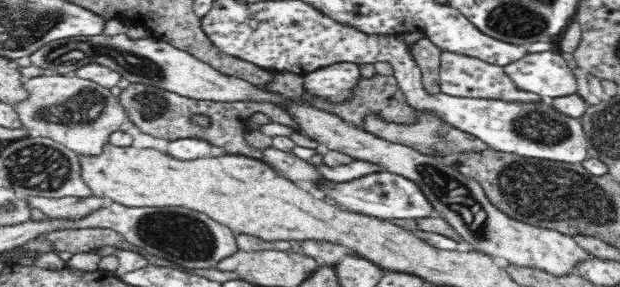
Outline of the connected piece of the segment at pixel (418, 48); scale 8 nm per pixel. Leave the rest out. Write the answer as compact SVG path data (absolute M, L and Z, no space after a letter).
M427 35L409 46L412 57L418 64L423 88L430 95L440 93L439 67L441 49L432 43Z

